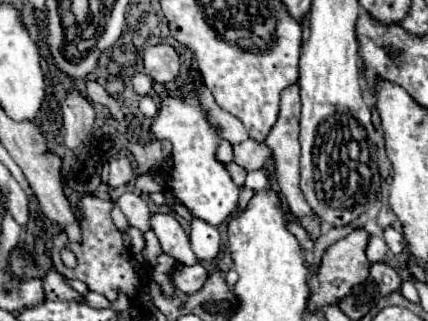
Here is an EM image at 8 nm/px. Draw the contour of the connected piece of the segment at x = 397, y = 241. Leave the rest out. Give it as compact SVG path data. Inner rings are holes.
M394 227L384 229L384 241L386 241L386 245L390 247L390 251L392 251L394 255L402 253L402 251L404 251L404 247L406 247L404 235L402 235L398 229L394 229Z

